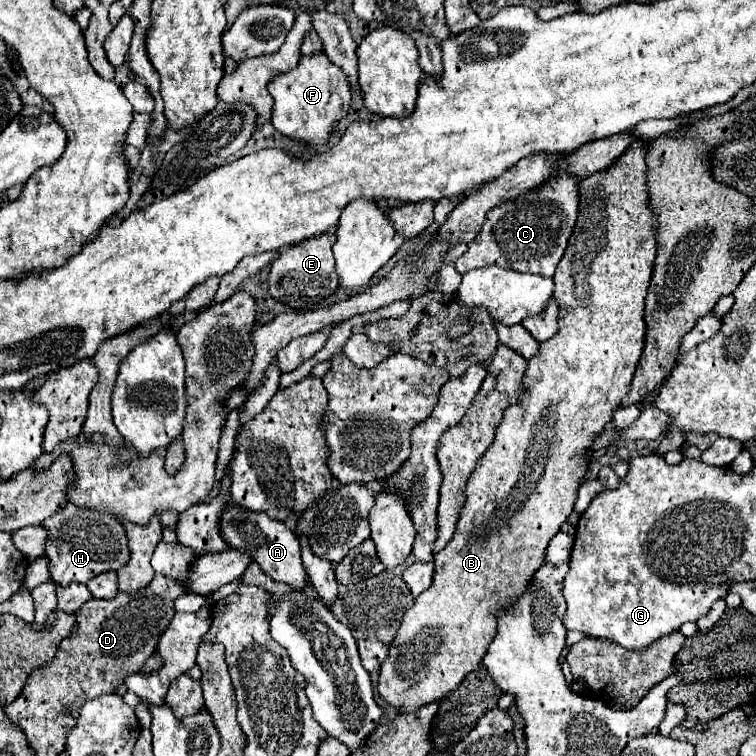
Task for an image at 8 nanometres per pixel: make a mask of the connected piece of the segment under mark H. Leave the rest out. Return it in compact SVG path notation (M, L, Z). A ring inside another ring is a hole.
M68 503L66 507L60 507L42 525L50 531L44 553L50 559L50 575L58 585L68 585L74 581L88 583L92 577L106 571L120 571L120 567L128 563L130 547L124 525L106 513L80 509Z

